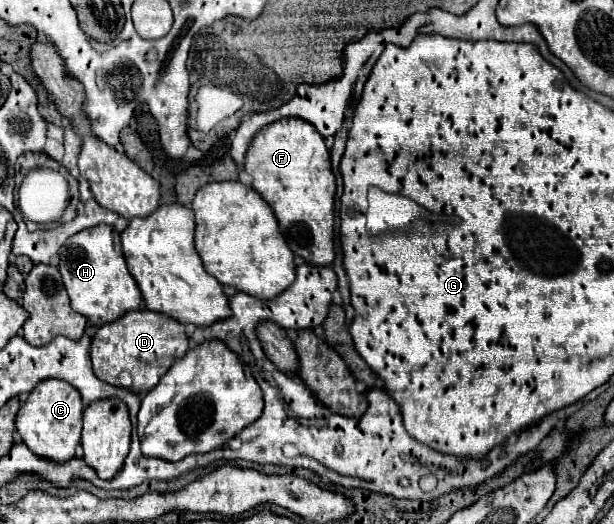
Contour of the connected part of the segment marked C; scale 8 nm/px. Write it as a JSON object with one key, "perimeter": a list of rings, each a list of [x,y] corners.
{"perimeter":[[[42,381],[42,385],[36,385],[26,403],[20,407],[16,429],[34,455],[54,463],[66,463],[74,457],[74,451],[80,443],[82,411],[82,399],[72,385],[64,385],[64,381]]]}

